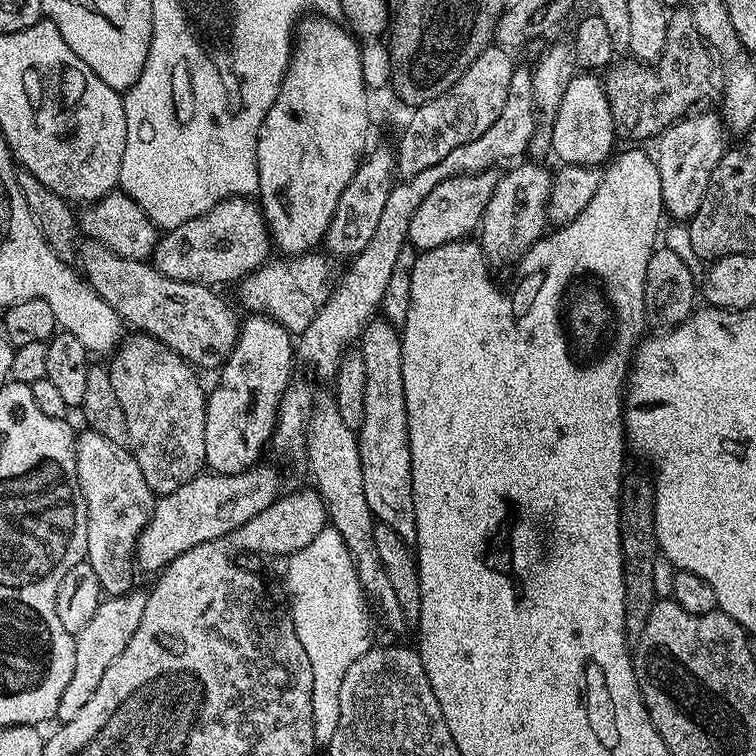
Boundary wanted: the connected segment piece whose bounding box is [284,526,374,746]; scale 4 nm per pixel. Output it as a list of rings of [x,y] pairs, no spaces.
[[[325,526],[310,546],[302,546],[302,550],[291,553],[287,559],[284,580],[292,595],[290,615],[298,642],[302,642],[310,658],[310,670],[314,670],[314,738],[317,745],[328,746],[334,738],[334,730],[338,730],[338,693],[342,690],[342,678],[346,678],[351,664],[374,647],[372,624],[364,609],[366,597],[358,582],[354,558],[336,528]]]

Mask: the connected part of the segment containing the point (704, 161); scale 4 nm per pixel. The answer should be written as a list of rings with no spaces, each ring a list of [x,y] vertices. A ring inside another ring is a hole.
[[[693,111],[672,121],[665,132],[655,141],[654,159],[658,166],[658,178],[662,178],[662,198],[665,213],[673,221],[687,222],[702,206],[702,194],[710,186],[710,174],[724,156],[726,125],[719,115],[712,112]]]

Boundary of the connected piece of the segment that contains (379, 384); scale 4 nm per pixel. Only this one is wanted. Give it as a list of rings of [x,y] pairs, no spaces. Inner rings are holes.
[[[373,318],[360,335],[358,351],[362,354],[362,362],[366,368],[366,400],[362,409],[362,426],[358,429],[358,439],[366,506],[370,506],[373,517],[379,523],[390,526],[394,534],[412,542],[416,539],[416,519],[406,392],[402,386],[400,337],[401,333],[384,318]]]

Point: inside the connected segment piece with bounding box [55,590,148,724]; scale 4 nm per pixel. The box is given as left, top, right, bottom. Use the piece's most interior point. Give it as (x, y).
(104, 637)

